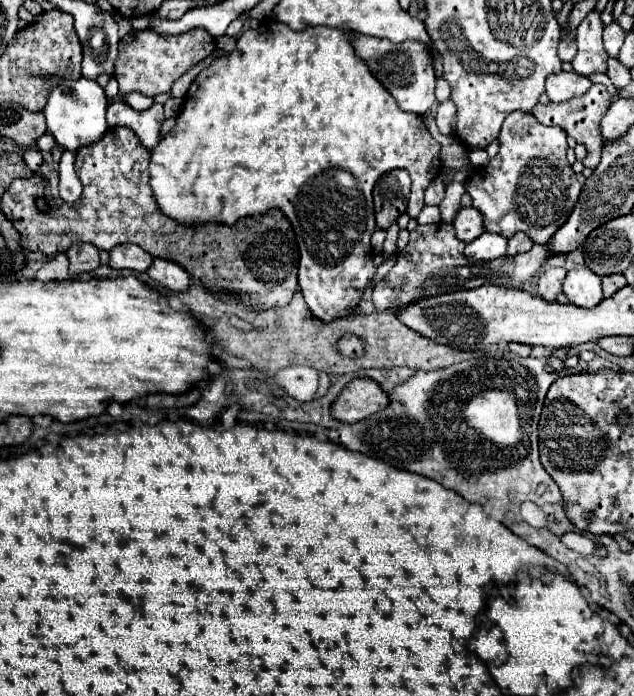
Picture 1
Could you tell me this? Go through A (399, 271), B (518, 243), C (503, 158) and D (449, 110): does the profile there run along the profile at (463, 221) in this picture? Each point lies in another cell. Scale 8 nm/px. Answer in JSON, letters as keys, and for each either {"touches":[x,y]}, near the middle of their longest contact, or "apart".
{"A":{"touches":[455,235]},"B":"apart","C":{"touches":[482,216]},"D":"apart"}

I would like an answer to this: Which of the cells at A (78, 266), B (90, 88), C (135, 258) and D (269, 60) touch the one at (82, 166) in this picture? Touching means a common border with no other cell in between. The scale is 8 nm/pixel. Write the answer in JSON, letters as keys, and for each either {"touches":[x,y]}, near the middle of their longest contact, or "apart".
{"A":{"touches":[85,242]},"B":{"touches":[94,142]},"C":{"touches":[136,245]},"D":{"touches":[223,223]}}

